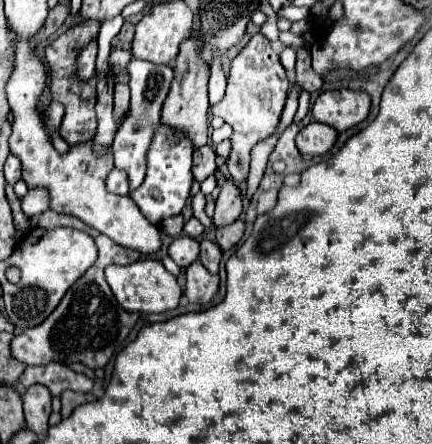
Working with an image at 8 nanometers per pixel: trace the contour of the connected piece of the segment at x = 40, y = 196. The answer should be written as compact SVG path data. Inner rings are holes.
M29 188L27 196L23 198L23 210L27 216L41 214L49 208L49 192L47 188Z

